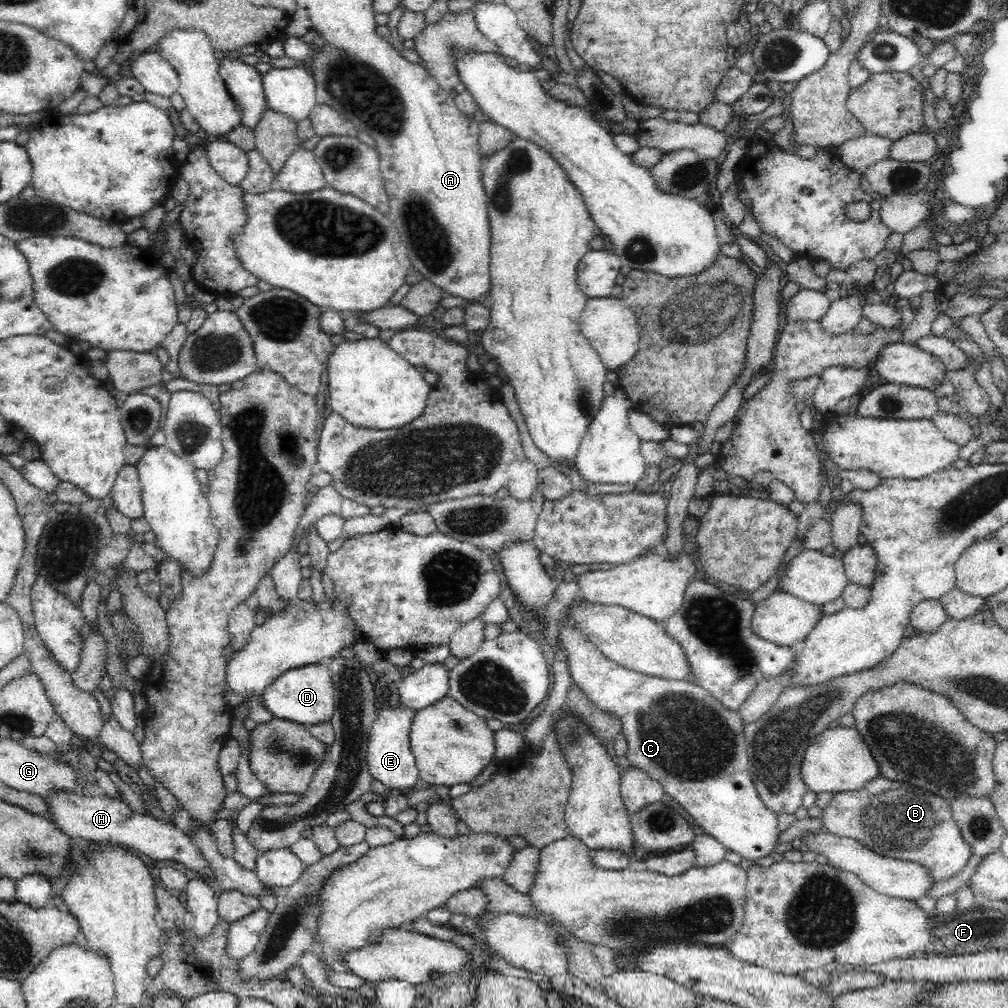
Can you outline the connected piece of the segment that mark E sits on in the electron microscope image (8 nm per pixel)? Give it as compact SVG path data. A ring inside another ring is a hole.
M389 705L380 706L379 715L369 732L367 766L370 776L398 793L408 794L421 786L418 767L416 767L409 741L411 720L415 712L416 710L400 705L396 708L389 707Z

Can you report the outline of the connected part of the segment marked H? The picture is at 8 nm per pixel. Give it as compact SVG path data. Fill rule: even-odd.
M50 790L44 798L48 805L48 819L54 827L60 829L71 838L85 838L93 842L111 842L126 849L138 850L156 862L178 862L188 870L196 872L203 878L214 880L214 869L208 860L200 853L200 849L188 838L188 834L178 830L173 823L158 820L150 812L135 812L127 803L113 799L105 794L66 792L65 790Z

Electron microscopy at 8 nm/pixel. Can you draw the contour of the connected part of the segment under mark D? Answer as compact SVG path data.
M307 664L283 672L261 693L262 704L276 718L286 719L298 724L310 726L331 720L335 707L335 690L329 667Z

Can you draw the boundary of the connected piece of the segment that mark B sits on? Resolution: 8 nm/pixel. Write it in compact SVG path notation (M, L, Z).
M882 776L860 790L834 793L821 820L830 834L854 838L882 856L922 864L938 882L956 876L971 857L970 845L961 835L948 801Z

